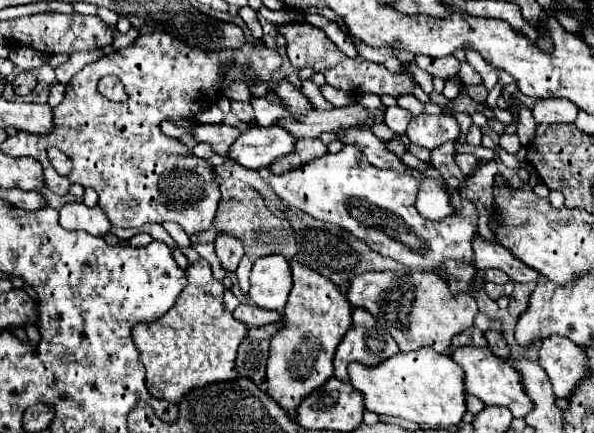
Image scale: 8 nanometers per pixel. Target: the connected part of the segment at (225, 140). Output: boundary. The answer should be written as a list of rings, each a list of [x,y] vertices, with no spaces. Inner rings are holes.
[[[195,123],[191,127],[191,135],[195,137],[197,143],[209,143],[211,149],[217,155],[227,157],[227,149],[241,135],[241,131],[235,129],[235,127],[227,127],[227,125],[201,125],[201,123]]]

